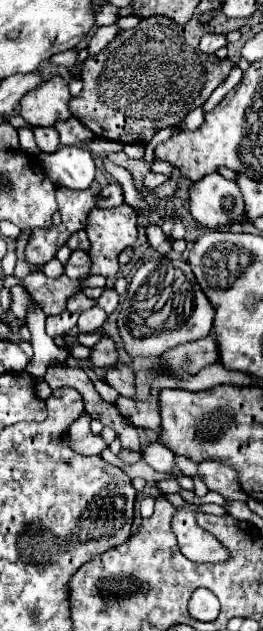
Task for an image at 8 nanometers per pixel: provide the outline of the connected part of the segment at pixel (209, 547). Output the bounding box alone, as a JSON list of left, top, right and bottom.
[172,509,230,563]

